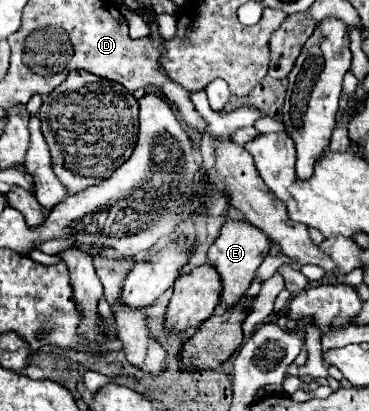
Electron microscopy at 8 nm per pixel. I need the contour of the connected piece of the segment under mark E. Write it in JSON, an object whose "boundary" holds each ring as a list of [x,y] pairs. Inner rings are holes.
{"boundary":[[[227,220],[223,224],[219,238],[211,244],[209,254],[207,254],[209,262],[217,268],[223,282],[221,306],[231,308],[233,304],[239,302],[239,298],[245,294],[251,280],[255,278],[255,270],[259,268],[263,258],[269,254],[269,250],[271,250],[271,240],[265,236],[265,232],[261,232],[247,220]]]}

